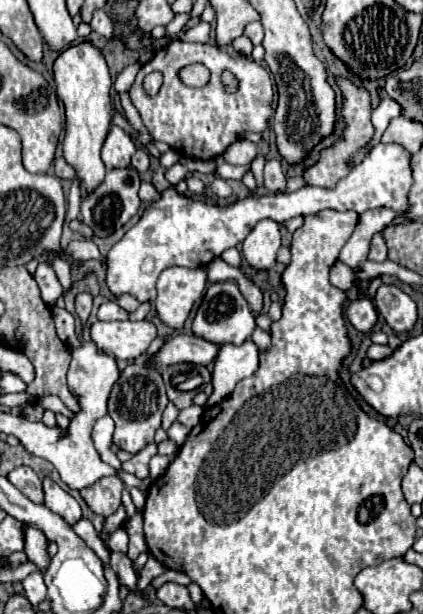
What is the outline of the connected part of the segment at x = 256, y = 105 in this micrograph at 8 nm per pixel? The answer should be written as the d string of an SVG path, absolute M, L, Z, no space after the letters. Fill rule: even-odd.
M170 42L166 48L158 50L154 58L144 64L136 76L136 82L130 90L130 100L140 112L140 118L154 140L166 142L172 150L196 158L212 160L222 156L226 148L244 138L248 132L264 132L272 116L272 80L264 66L256 66L254 60L248 60L242 54L230 54L226 48L216 44L190 44L190 42ZM200 62L210 70L210 82L202 88L184 86L178 78L178 70L186 64ZM160 70L164 74L164 84L156 96L144 92L142 80L146 74ZM230 70L238 80L236 92L226 92L222 84L222 72Z

